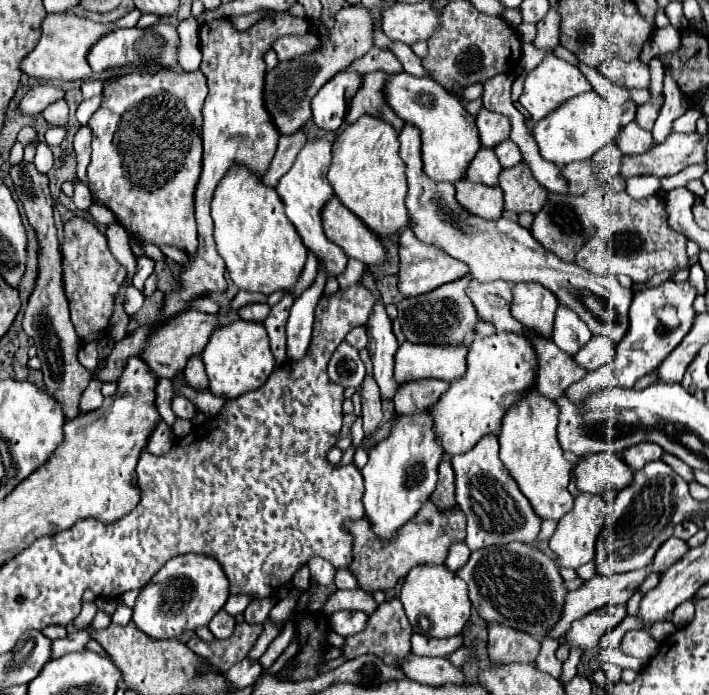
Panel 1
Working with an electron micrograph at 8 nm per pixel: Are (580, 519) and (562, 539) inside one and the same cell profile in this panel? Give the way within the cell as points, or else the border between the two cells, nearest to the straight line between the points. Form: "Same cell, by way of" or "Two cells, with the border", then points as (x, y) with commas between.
Same cell, by way of (576, 532)

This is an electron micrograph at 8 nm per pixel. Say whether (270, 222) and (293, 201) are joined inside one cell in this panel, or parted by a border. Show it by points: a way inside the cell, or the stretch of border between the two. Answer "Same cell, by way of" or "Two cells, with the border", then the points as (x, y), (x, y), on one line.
Two cells, with the border (275, 187), (278, 195), (282, 198), (286, 215), (298, 230), (303, 244), (307, 247), (307, 251)

